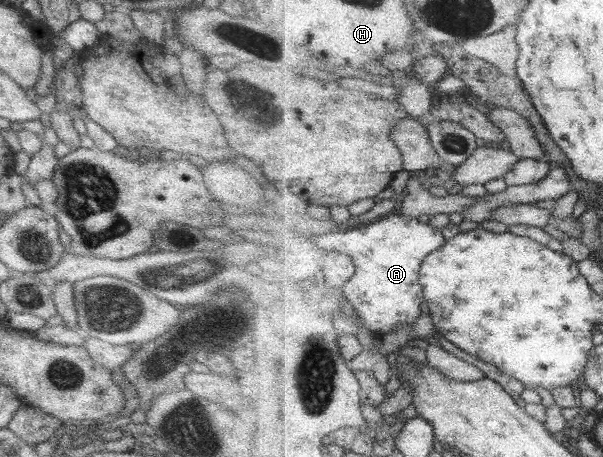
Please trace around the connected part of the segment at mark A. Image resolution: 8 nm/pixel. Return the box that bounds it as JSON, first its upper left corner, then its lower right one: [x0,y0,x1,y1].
[324,214,447,337]

